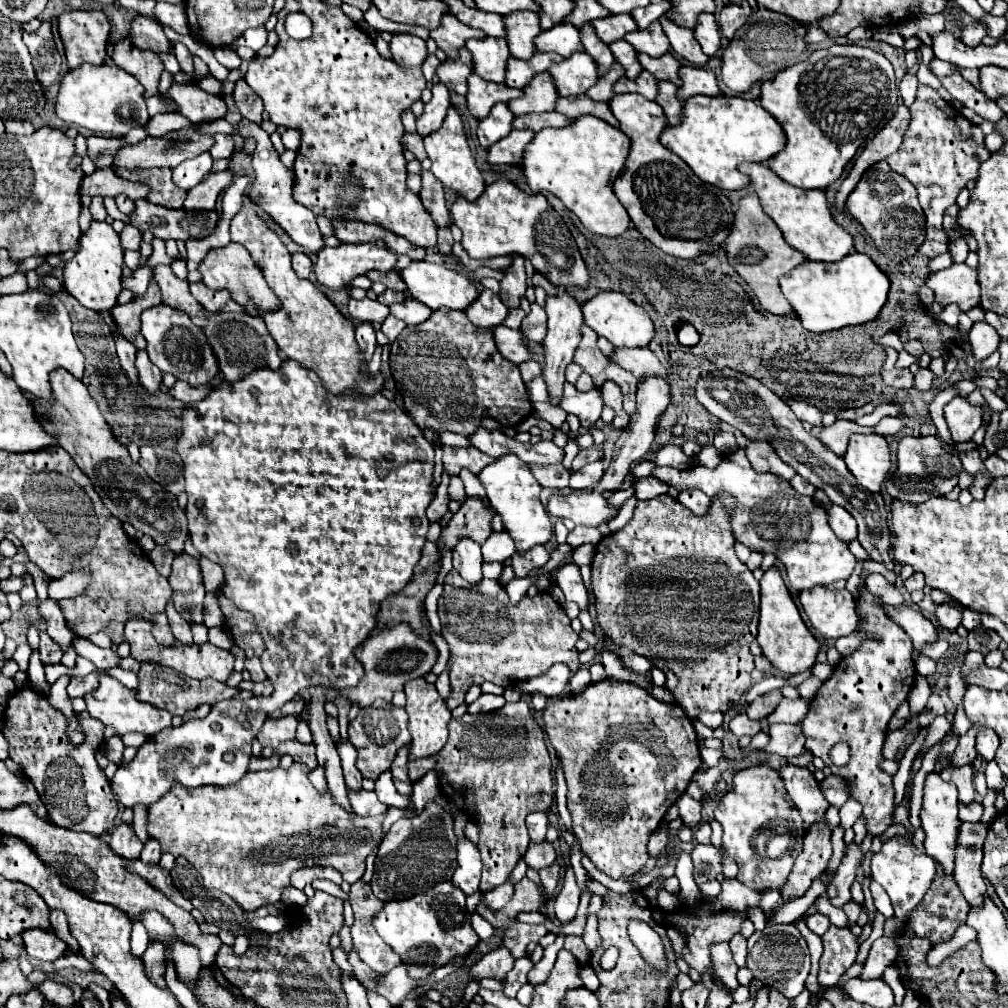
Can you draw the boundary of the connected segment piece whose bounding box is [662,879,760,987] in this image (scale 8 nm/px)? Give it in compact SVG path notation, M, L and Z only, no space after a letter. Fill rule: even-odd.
M724 879L722 891L714 901L698 901L694 905L684 903L678 907L678 911L664 913L662 923L664 923L664 927L674 927L682 933L682 937L684 937L684 949L682 949L684 961L692 969L696 969L700 975L704 975L708 971L712 975L712 981L716 981L720 987L724 987L722 981L714 975L712 959L710 959L710 945L720 943L720 941L730 941L732 935L736 935L740 931L742 921L748 919L748 909L758 907L758 905L760 905L760 893L756 893L754 889L748 889L738 879Z

